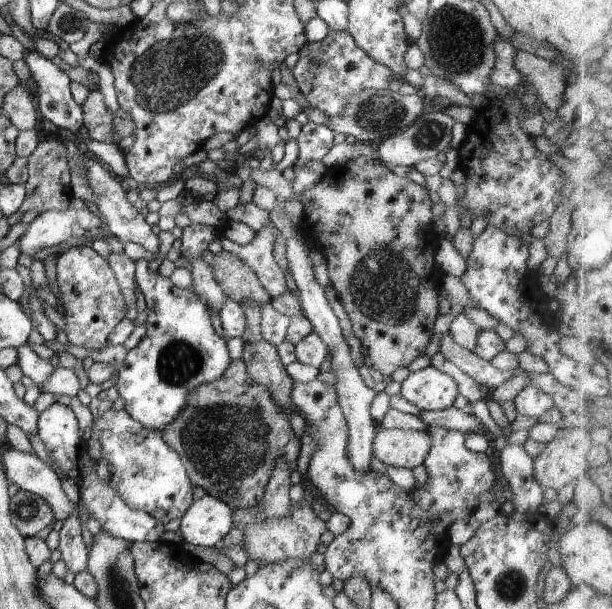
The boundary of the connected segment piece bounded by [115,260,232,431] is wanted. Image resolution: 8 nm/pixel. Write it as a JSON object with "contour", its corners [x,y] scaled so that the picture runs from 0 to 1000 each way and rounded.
{"contour":[[[224,429],[221,456],[240,501],[239,552],[219,571],[209,576],[199,601],[193,604],[190,635],[194,650],[206,662],[206,677],[224,693],[247,706],[268,706],[291,680],[304,670],[307,647],[330,631],[340,631],[376,601],[371,562],[350,544],[338,501],[315,478],[288,471],[278,456],[261,453],[258,447],[242,443],[242,429]]]}

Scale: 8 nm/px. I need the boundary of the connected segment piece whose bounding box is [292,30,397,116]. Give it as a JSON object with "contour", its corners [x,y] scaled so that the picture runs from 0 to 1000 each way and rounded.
{"contour":[[[538,49],[525,69],[500,69],[500,74],[487,82],[487,90],[487,103],[477,118],[489,151],[507,174],[529,182],[531,189],[559,187],[562,174],[569,171],[569,161],[583,153],[642,146],[641,133],[649,128],[637,112],[613,102],[590,82],[567,51]]]}

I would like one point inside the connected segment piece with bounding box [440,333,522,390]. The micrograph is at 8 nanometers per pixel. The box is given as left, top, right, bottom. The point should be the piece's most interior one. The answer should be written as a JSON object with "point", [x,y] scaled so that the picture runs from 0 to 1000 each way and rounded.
{"point":[788,611]}

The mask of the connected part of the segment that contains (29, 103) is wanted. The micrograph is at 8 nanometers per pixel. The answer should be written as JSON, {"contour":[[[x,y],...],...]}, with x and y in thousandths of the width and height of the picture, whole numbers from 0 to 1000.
{"contour":[[[31,138],[7,158],[2,181],[29,215],[57,212],[64,200],[52,154]]]}

